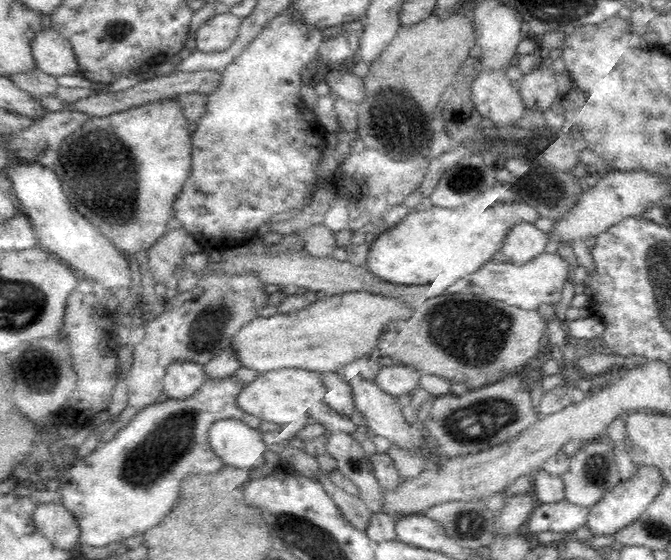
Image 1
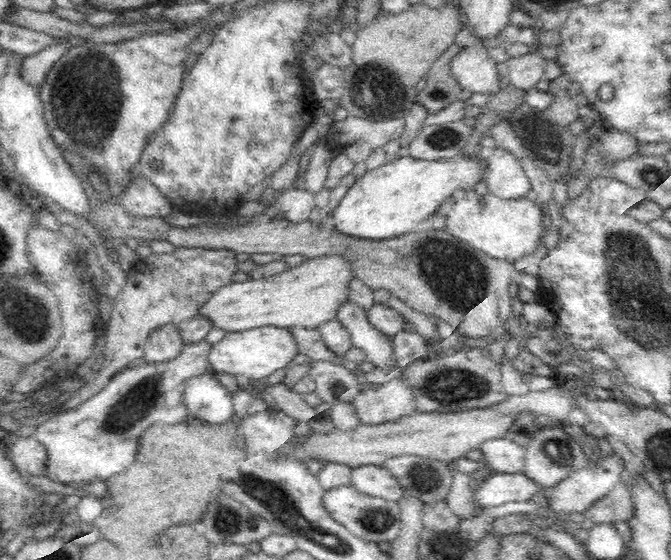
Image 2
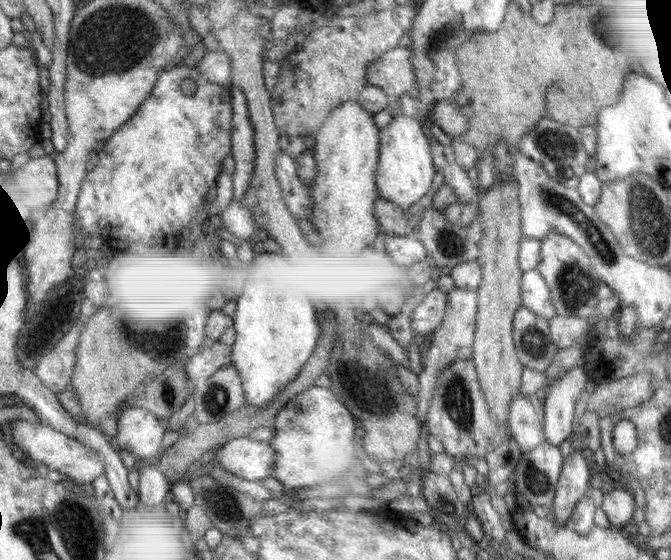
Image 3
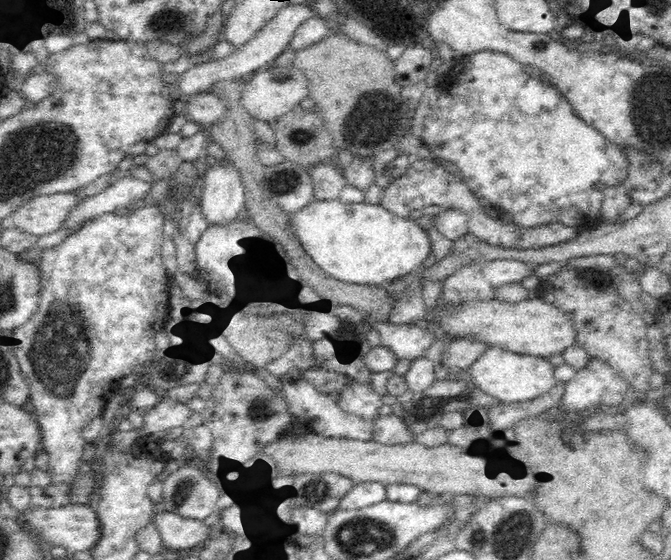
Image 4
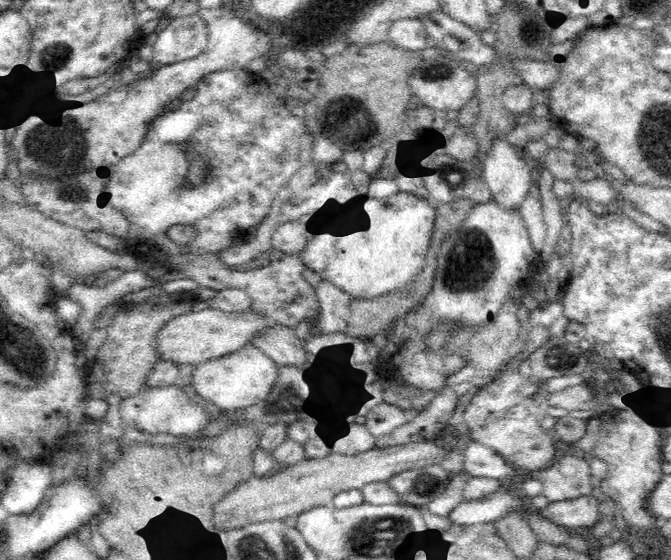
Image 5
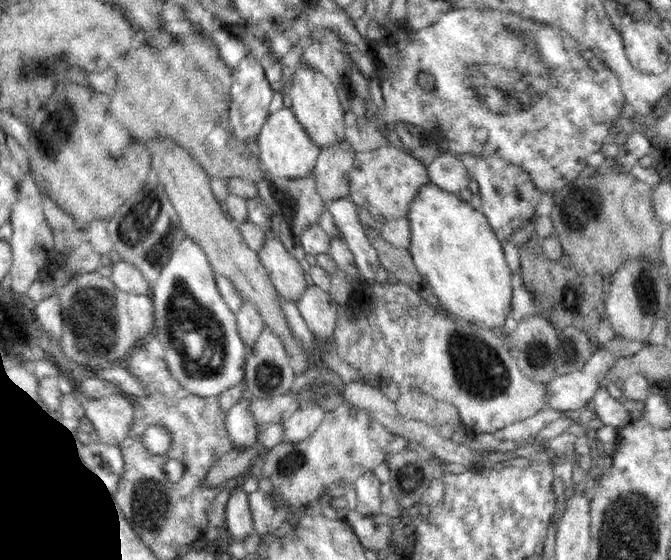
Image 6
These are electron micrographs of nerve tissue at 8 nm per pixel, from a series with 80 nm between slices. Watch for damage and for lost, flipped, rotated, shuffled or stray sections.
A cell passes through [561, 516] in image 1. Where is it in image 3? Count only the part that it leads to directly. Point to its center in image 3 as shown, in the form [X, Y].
[561, 398]

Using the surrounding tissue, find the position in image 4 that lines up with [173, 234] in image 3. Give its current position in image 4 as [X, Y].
[449, 151]

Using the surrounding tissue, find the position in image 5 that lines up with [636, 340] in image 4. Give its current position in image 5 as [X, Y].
[104, 364]

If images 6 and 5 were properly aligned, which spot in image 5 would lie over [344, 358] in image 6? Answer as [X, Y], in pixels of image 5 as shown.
[428, 414]

